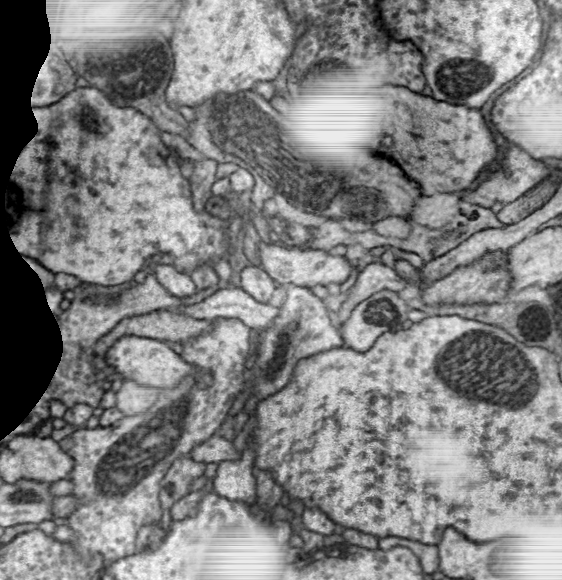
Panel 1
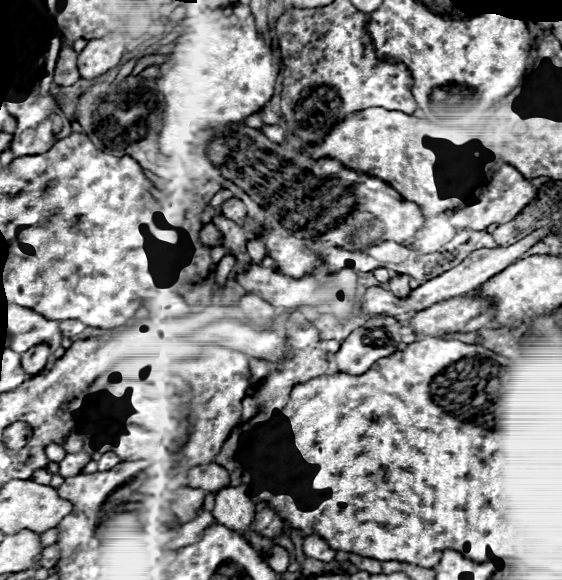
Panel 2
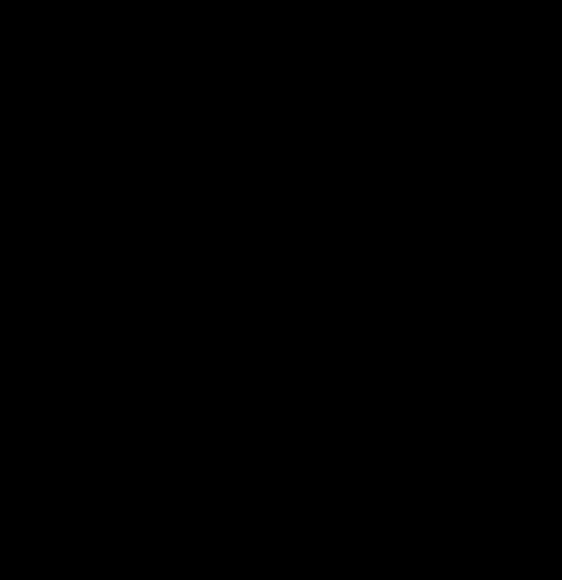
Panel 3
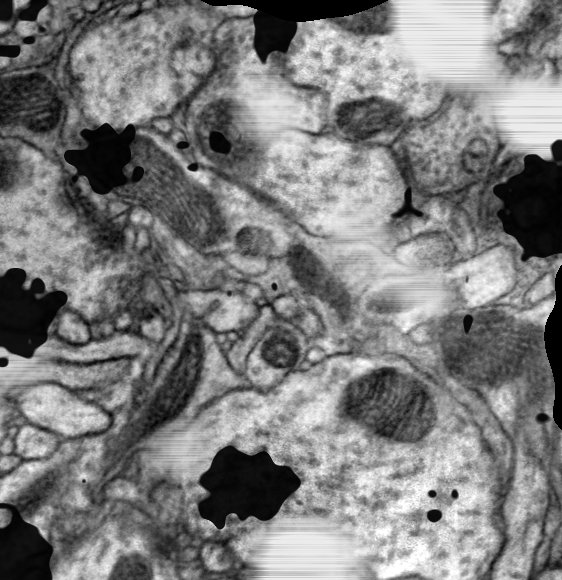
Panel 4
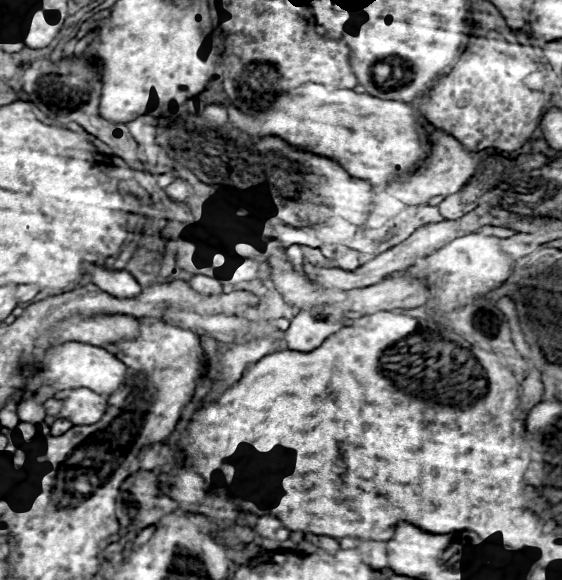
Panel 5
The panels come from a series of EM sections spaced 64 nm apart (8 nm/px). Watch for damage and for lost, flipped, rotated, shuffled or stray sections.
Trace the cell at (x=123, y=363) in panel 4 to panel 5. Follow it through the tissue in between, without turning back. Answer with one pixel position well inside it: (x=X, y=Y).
(x=97, y=330)

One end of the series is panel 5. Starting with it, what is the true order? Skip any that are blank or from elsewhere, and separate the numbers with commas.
5, 2, 1, 4

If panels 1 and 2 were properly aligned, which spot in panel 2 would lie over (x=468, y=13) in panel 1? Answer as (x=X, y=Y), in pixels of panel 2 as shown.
(x=462, y=34)

